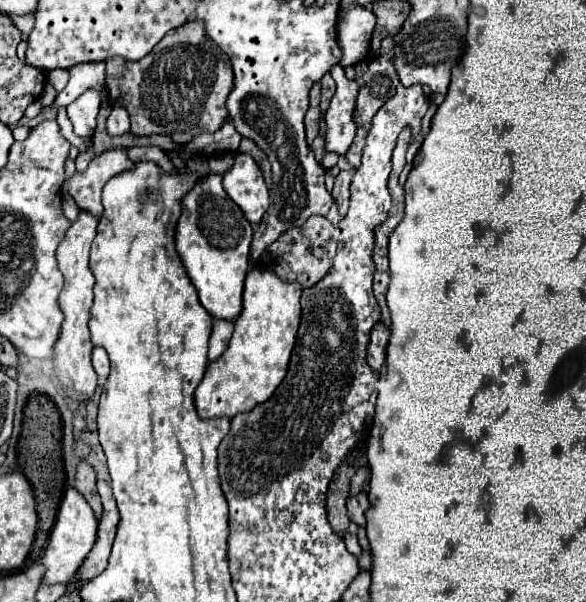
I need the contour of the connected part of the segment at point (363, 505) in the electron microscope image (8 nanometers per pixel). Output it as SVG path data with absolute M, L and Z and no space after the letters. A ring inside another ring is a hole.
M362 491L360 495L350 497L348 503L346 503L346 507L348 507L348 517L350 517L350 521L354 521L358 527L364 527L364 525L366 525L364 513L366 513L366 509L370 507L368 495Z

